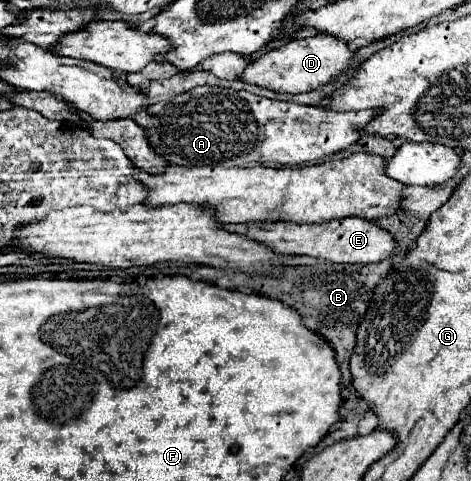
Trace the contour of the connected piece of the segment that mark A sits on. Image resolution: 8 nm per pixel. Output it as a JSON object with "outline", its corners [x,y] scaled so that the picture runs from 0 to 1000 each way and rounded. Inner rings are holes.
{"outline":[[[420,179],[365,204],[352,220],[323,225],[323,262],[310,274],[318,304],[378,345],[544,345],[561,337],[620,345],[701,328],[743,308],[803,233],[798,225],[713,233],[684,220],[573,208],[522,187]]]}

